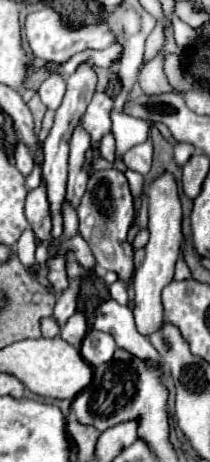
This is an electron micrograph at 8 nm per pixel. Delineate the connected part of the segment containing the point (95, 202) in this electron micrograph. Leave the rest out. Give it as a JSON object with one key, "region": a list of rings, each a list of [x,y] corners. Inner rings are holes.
{"region":[[[94,170],[90,174],[86,192],[78,204],[78,218],[80,218],[80,236],[88,242],[90,250],[94,252],[98,266],[104,270],[114,270],[120,280],[128,284],[132,276],[132,246],[126,242],[128,228],[132,224],[134,206],[132,194],[128,188],[128,180],[118,170]]]}

